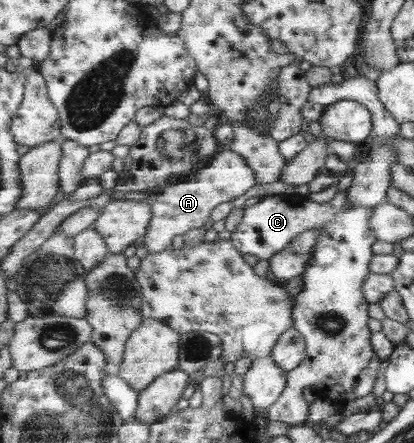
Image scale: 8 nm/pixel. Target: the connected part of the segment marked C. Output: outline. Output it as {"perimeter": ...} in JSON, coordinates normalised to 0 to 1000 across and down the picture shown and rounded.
{"perimeter":[[[838,429],[814,433],[792,458],[756,456],[744,447],[727,447],[710,456],[696,440],[640,440],[611,465],[589,472],[589,483],[572,515],[558,524],[556,544],[587,573],[611,573],[626,585],[652,587],[657,578],[691,564],[713,537],[742,519],[778,515],[778,526],[761,553],[756,578],[729,619],[732,655],[713,673],[705,704],[710,738],[734,758],[739,772],[739,808],[722,831],[703,835],[693,849],[693,874],[679,901],[650,921],[645,941],[652,950],[688,953],[700,962],[739,957],[746,946],[746,916],[732,898],[732,880],[746,876],[768,896],[800,903],[826,914],[901,889],[911,840],[915,840],[915,799],[901,795],[896,781],[896,745],[891,745],[891,679],[879,666],[879,641],[894,621],[896,594],[903,587],[901,551],[911,546],[903,519],[894,508],[901,483],[899,470],[845,463]]]}

